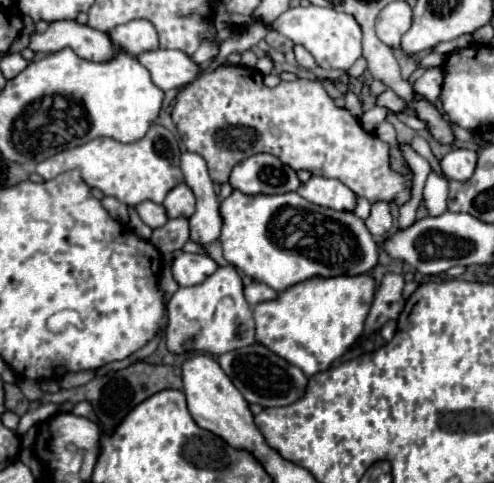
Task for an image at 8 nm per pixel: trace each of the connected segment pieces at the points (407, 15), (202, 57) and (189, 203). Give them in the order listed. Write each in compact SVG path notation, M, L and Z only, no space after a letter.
M390 2L378 14L376 36L390 48L400 46L400 38L410 30L412 8L406 2Z
M202 42L202 46L192 54L192 60L196 64L202 64L202 62L210 62L218 52L218 44L210 44L210 42Z
M182 182L182 184L174 186L164 200L164 208L170 218L176 218L176 216L190 218L196 208L196 198L194 198L192 190L188 188L188 184Z

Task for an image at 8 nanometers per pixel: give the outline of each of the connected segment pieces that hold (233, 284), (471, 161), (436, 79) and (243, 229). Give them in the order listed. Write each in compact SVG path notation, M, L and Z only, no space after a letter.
M222 266L202 284L178 288L172 294L168 302L166 342L172 354L186 354L192 350L206 352L212 356L256 344L252 308L242 294L242 280L234 266Z
M454 148L440 160L442 172L452 180L468 180L476 168L476 152L468 148Z
M430 68L426 70L414 84L414 90L418 94L422 94L426 100L434 102L438 96L440 96L440 86L442 86L442 74L438 68Z
M232 190L228 198L222 200L220 214L224 218L220 242L224 248L224 258L240 268L250 278L268 284L272 290L280 292L292 284L308 280L312 276L340 276L340 274L364 274L370 272L378 264L378 244L364 226L364 220L354 216L352 212L338 212L332 208L316 206L304 200L296 192L286 194L258 194L248 196L240 190Z

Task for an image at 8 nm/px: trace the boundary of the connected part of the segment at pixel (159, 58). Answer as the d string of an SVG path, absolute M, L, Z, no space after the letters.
M152 50L136 56L136 60L150 70L152 82L160 90L182 88L198 76L198 66L180 50Z

